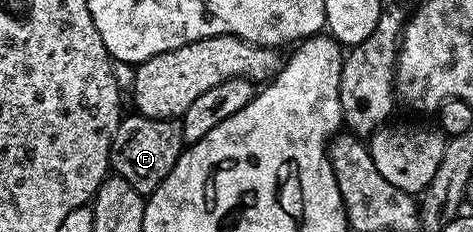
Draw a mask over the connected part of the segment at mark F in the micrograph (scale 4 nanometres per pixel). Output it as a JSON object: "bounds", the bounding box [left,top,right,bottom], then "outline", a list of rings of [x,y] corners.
{"bounds":[110,114,184,198],"outline":[[[137,114],[123,115],[118,124],[116,134],[110,147],[110,167],[113,175],[124,178],[132,190],[136,190],[144,198],[152,195],[168,178],[172,166],[180,158],[184,147],[182,126],[178,120],[161,120]]]}

